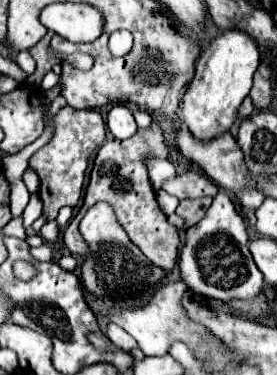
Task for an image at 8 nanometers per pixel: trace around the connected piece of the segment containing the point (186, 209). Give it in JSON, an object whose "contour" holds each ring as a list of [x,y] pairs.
{"contour":[[[210,197],[182,199],[180,205],[178,205],[178,209],[176,209],[176,213],[186,219],[186,225],[188,225],[188,227],[192,227],[192,225],[196,225],[196,223],[204,217],[204,213],[206,213],[206,209],[210,207],[210,203],[212,203]]]}

